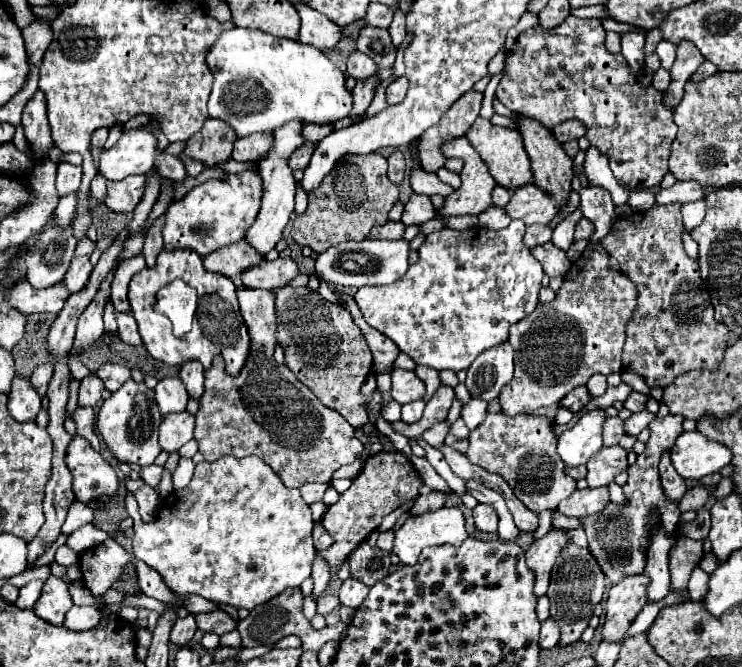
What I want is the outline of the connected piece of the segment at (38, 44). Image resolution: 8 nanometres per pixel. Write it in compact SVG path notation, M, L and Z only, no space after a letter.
M30 23L28 27L24 27L22 37L24 37L24 47L30 65L42 63L42 55L50 43L50 35L52 35L50 25L46 23Z

